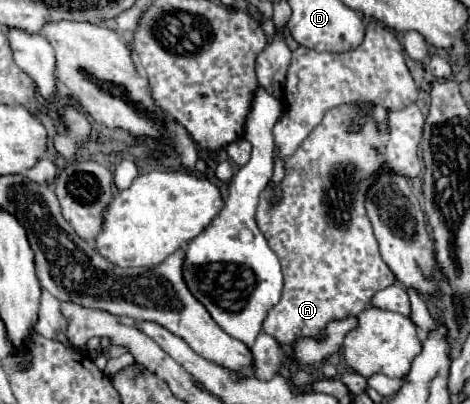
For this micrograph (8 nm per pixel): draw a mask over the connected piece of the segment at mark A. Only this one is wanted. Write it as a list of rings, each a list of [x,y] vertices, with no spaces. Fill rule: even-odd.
[[[353,104],[329,110],[293,158],[285,162],[283,200],[273,206],[269,186],[259,200],[257,224],[277,254],[285,276],[281,302],[267,314],[263,332],[284,344],[281,349],[287,356],[298,337],[319,338],[329,322],[357,316],[371,304],[375,292],[397,284],[395,274],[381,260],[373,228],[365,218],[365,190],[383,164],[407,178],[421,172],[417,148],[425,118],[411,104],[405,110],[389,112],[389,132],[383,132],[371,116],[361,120],[357,110]],[[353,122],[361,124],[361,132],[347,130]]]

